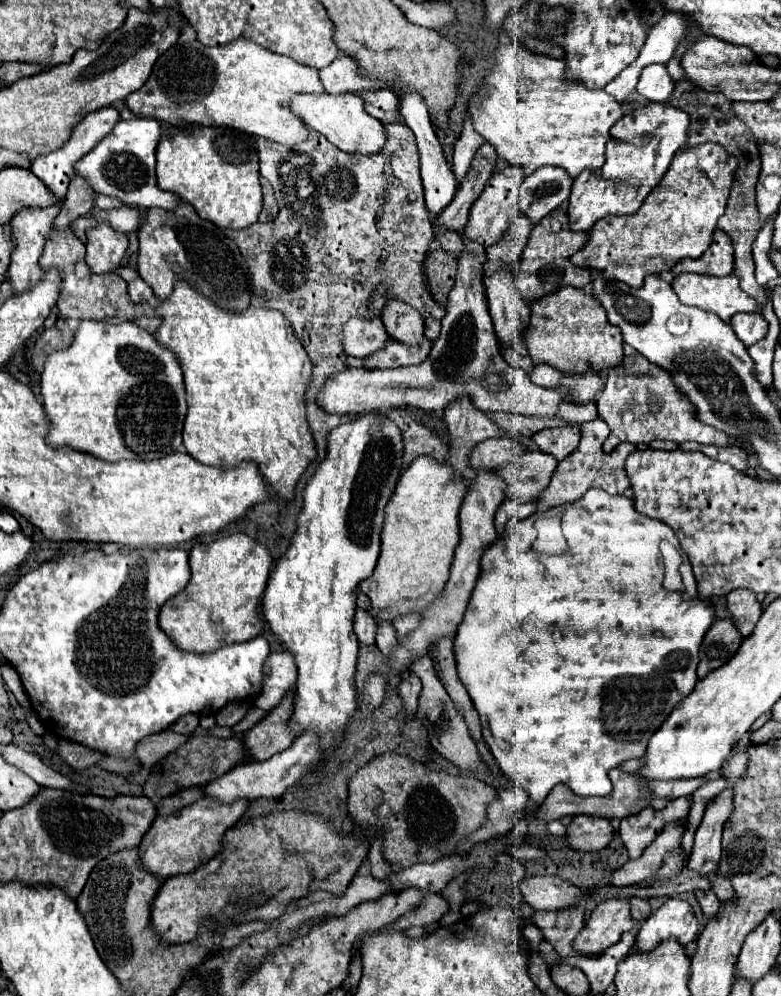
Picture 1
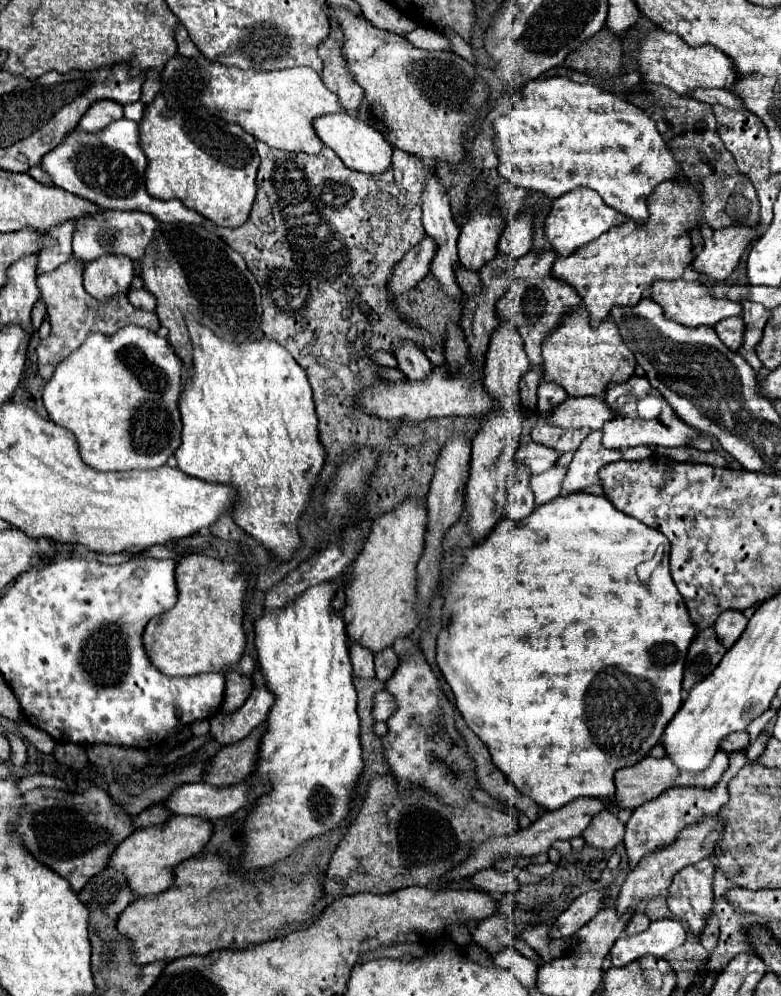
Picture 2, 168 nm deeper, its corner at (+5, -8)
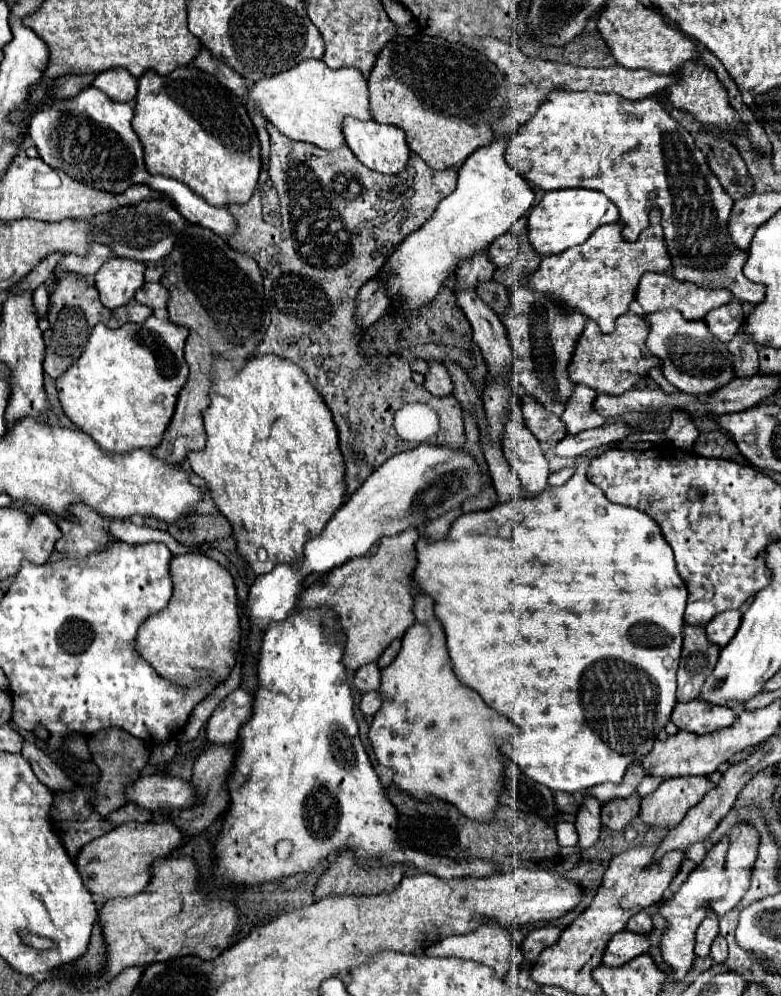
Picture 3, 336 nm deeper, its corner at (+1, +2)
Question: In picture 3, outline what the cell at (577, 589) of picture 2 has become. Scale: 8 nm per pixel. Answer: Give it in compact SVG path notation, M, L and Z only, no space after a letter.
M576 463L576 473L560 487L546 487L544 493L540 495L534 495L534 497L516 497L508 503L498 503L494 505L492 509L486 509L486 511L472 511L472 513L462 513L454 523L452 523L452 529L448 531L448 537L446 539L440 539L440 541L424 541L424 537L420 537L416 541L416 547L414 547L414 553L416 553L416 567L414 567L414 577L412 581L416 583L416 587L424 593L428 593L432 599L434 599L434 615L436 619L442 623L444 627L444 633L446 633L446 647L448 647L448 655L452 655L452 665L454 665L454 671L456 675L460 677L460 681L464 685L468 685L470 689L476 689L478 695L486 701L488 707L492 707L494 711L502 713L504 717L508 717L516 727L520 727L518 735L514 737L514 741L508 741L502 745L502 753L508 755L510 759L514 759L518 763L518 767L528 775L532 777L536 783L540 785L548 785L552 791L566 791L566 793L582 793L594 785L600 785L600 783L620 783L622 777L624 777L624 771L640 761L654 745L658 733L666 727L666 723L670 721L670 715L672 715L672 709L676 705L676 671L678 671L678 661L680 661L680 649L682 649L682 629L684 629L684 607L686 607L686 597L688 597L688 591L684 587L684 581L676 575L674 577L674 569L672 565L666 565L666 561L672 559L672 549L668 545L662 545L666 543L662 533L660 533L660 527L642 511L636 511L632 507L624 507L624 505L616 505L612 501L608 501L602 493L602 489L598 489L596 485L592 485L588 479L586 479L586 469L582 469L580 463Z

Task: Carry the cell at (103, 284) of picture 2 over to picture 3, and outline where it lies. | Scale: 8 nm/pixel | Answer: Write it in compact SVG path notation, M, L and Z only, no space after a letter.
M114 257L94 275L94 283L100 293L100 301L108 309L124 307L134 299L136 289L144 285L144 263Z

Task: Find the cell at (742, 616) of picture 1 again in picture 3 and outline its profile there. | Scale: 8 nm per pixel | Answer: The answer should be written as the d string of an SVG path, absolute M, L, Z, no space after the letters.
M724 611L720 615L716 615L704 629L706 629L706 637L716 643L720 649L726 647L730 643L730 639L736 635L738 627L740 627L740 619L742 613L740 611Z

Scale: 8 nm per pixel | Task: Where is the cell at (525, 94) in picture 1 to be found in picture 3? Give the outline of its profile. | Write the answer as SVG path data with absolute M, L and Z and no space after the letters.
M556 91L550 93L548 101L540 105L538 113L528 123L520 125L508 151L508 163L512 169L522 179L544 191L582 187L604 193L620 211L622 237L626 241L638 239L640 231L648 227L650 209L658 207L664 213L664 241L672 259L674 279L690 281L704 289L726 287L736 299L754 305L762 301L764 285L752 283L744 277L742 265L748 255L732 243L728 231L728 217L734 205L732 197L720 189L720 181L716 181L716 175L708 169L708 161L696 147L694 137L682 129L668 111L664 111L660 101L652 97L630 101L614 93Z

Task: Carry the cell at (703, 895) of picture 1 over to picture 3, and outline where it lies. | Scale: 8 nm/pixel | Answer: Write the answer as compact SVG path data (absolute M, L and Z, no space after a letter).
M716 937L716 941L712 943L712 953L710 953L714 963L724 963L728 959L728 945L724 937Z

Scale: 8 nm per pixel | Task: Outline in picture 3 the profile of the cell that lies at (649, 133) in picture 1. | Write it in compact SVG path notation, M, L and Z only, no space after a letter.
M560 189L548 191L544 199L532 207L528 215L528 241L538 255L558 255L568 247L584 243L598 227L616 223L618 209L600 191L588 189Z

